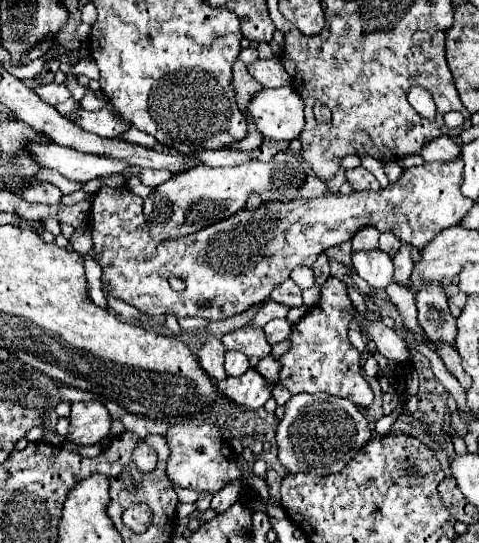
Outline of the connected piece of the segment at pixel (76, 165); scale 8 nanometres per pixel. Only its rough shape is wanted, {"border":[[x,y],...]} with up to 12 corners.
{"border":[[56,143],[26,149],[42,167],[86,183],[136,173],[114,157],[82,155]]}

